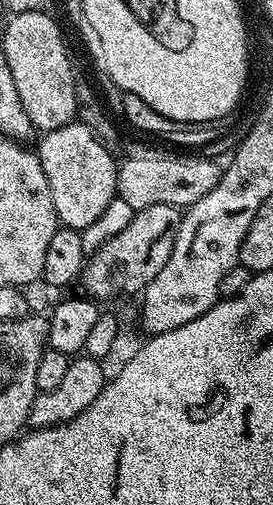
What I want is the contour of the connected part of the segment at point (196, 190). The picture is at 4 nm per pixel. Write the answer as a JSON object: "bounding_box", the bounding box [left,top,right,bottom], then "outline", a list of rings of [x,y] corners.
{"bounding_box":[116,153,221,211],"outline":[[[144,153],[141,157],[128,157],[119,162],[116,170],[116,192],[133,211],[166,203],[177,207],[187,207],[198,203],[220,182],[221,166],[213,158],[175,157],[172,153]]]}

